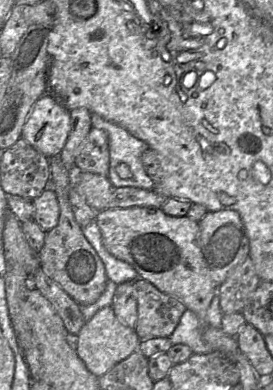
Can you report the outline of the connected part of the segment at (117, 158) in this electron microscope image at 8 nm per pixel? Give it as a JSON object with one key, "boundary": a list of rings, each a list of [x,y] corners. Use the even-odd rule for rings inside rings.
{"boundary":[[[91,113],[92,127],[102,129],[108,136],[109,173],[108,178],[115,188],[136,187],[153,190],[155,181],[147,174],[141,160],[143,152],[149,146],[143,140],[133,136],[122,126],[108,121],[98,114]],[[117,164],[128,164],[132,178],[122,179],[116,172]]]}

